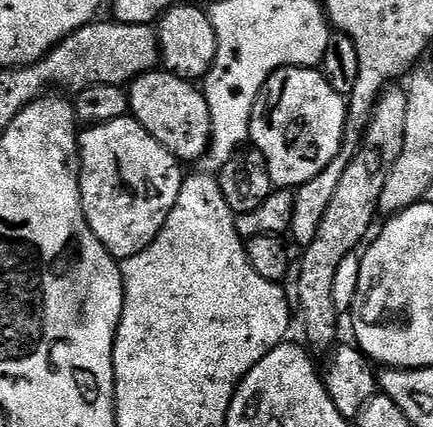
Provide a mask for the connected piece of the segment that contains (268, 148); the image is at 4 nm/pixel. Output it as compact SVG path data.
M282 67L269 77L261 89L251 114L251 138L254 150L265 157L272 184L279 189L294 189L313 181L339 155L343 147L343 131L347 127L347 104L344 96L338 95L325 81L322 70L310 67Z

